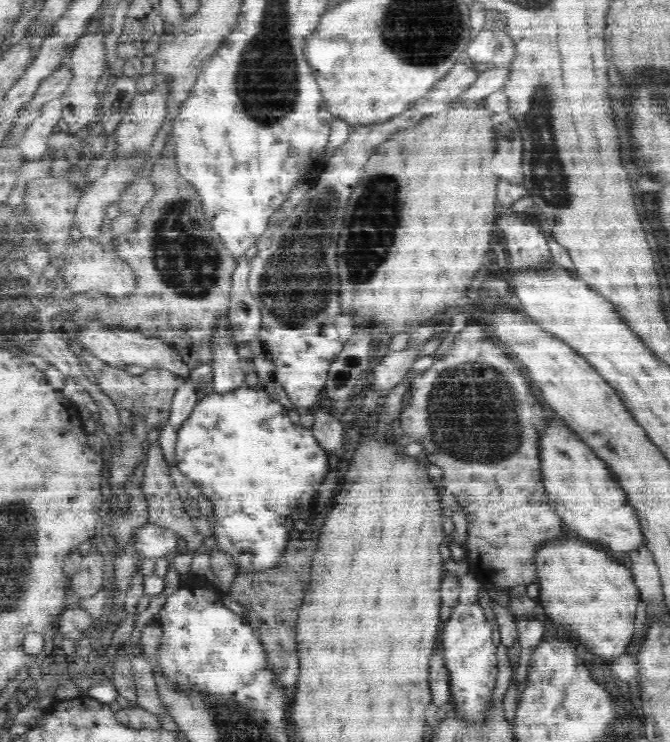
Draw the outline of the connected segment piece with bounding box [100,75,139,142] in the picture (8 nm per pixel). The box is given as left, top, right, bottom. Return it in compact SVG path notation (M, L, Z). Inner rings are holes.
M125 76L117 78L115 82L110 82L104 94L104 100L101 107L103 115L101 116L103 130L106 135L106 142L113 132L117 130L116 126L128 114L130 103L139 93L136 80L139 76Z

